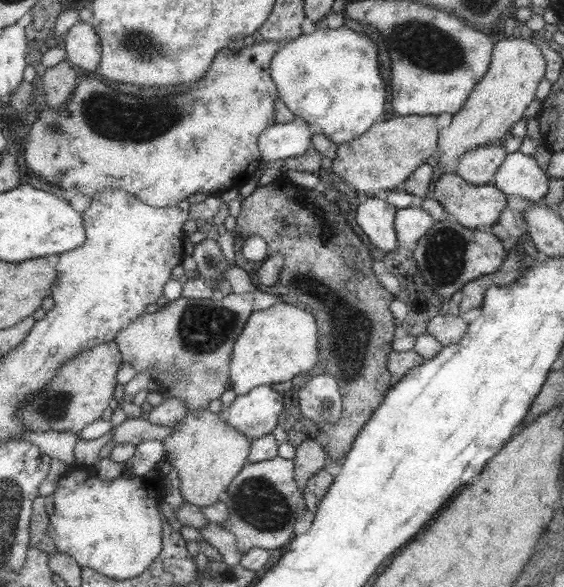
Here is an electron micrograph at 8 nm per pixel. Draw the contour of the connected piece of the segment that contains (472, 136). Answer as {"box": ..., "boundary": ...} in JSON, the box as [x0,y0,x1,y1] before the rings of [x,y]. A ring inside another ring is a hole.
{"box":[436,30,546,172],"boundary":[[[521,30],[512,36],[497,38],[487,73],[475,85],[473,91],[467,97],[465,105],[452,115],[449,125],[440,132],[440,138],[438,139],[439,151],[436,152],[440,169],[445,172],[453,171],[459,158],[466,151],[490,145],[490,141],[501,139],[507,131],[510,131],[510,127],[522,118],[521,115],[527,109],[529,102],[533,101],[538,83],[545,77],[545,73],[546,60],[542,55],[541,48],[531,42],[528,36],[523,35]]]}

